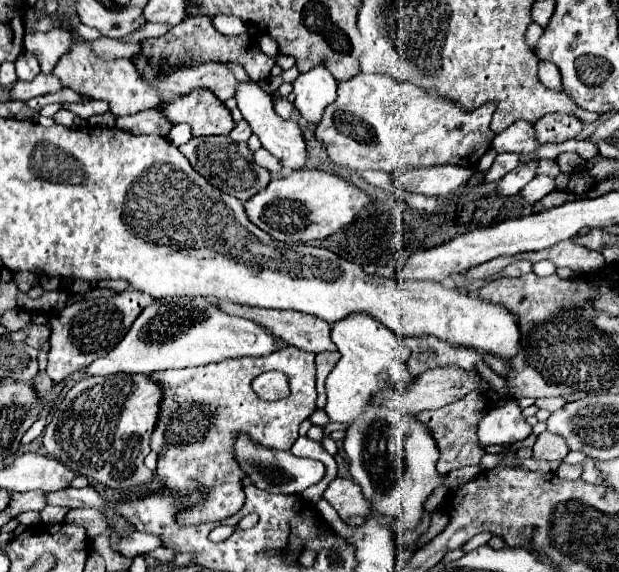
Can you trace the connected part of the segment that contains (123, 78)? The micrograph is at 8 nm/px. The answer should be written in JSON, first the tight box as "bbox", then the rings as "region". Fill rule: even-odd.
{"bbox":[54,30,164,116],"region":[[[70,30],[70,32],[74,34],[74,38],[78,38],[78,42],[74,42],[74,46],[60,58],[60,62],[54,68],[54,76],[58,76],[64,86],[68,86],[80,94],[88,94],[94,100],[106,100],[110,104],[110,112],[114,116],[136,114],[136,112],[142,112],[148,108],[156,108],[158,104],[162,106],[164,98],[158,94],[158,90],[154,90],[154,86],[150,86],[148,82],[144,82],[140,78],[138,70],[134,68],[134,64],[128,58],[102,60],[92,52],[92,48],[86,46],[84,38],[80,38],[74,30]]]}

